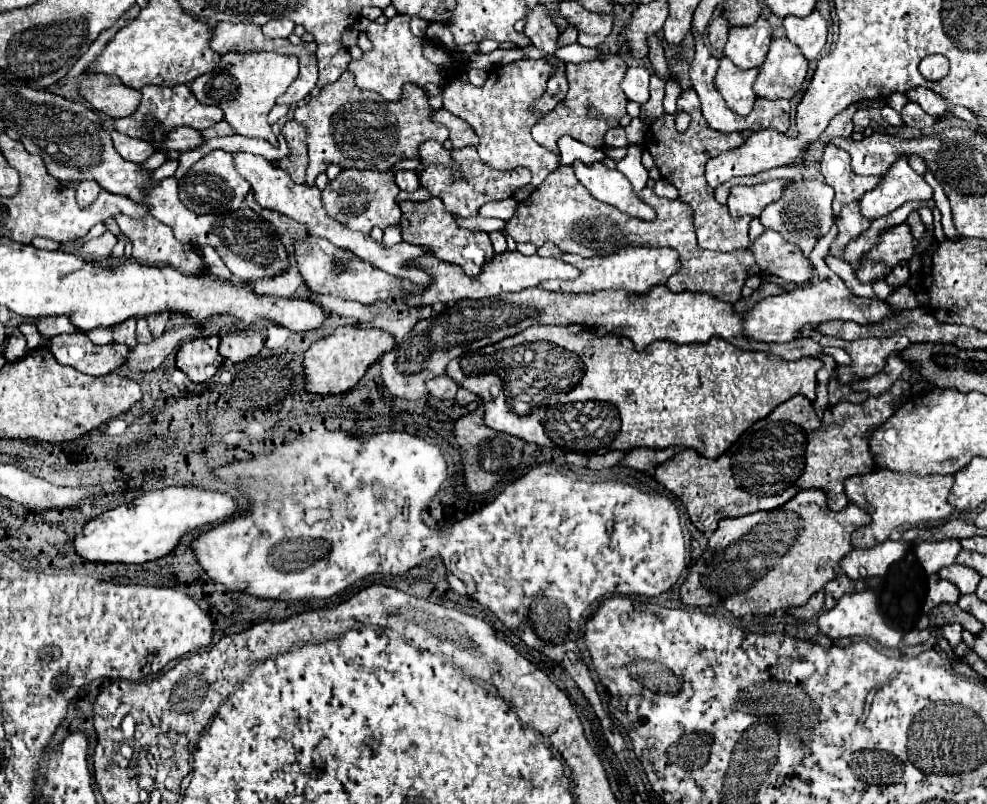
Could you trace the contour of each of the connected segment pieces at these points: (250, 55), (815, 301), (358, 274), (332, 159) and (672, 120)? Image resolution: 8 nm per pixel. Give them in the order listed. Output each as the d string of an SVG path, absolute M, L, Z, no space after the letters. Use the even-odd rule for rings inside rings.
M228 52L222 66L210 74L202 74L192 82L192 92L202 104L216 104L224 112L224 120L242 136L264 138L272 146L278 140L268 124L268 112L288 86L298 78L298 58L280 56L274 52Z
M832 224L830 232L816 242L816 246L810 254L810 260L814 262L814 266L818 270L818 282L814 280L810 286L796 288L796 290L784 292L780 296L764 298L762 302L758 302L754 306L754 310L746 312L746 334L750 334L750 338L754 338L758 342L790 342L796 338L796 334L800 334L804 330L804 326L810 326L812 330L816 330L820 324L834 322L834 320L856 322L856 324L878 324L894 314L890 310L890 306L878 298L854 296L852 290L844 284L844 280L838 278L824 264L822 256L830 248L836 234L838 234L838 228L836 228L836 224Z
M304 236L294 242L296 252L296 264L304 278L304 282L310 286L316 294L332 294L342 300L356 300L360 304L374 304L382 300L382 294L394 298L404 292L404 280L394 278L368 262L362 262L358 256L354 256L346 248L334 246L330 240L320 236Z
M344 72L336 82L328 84L322 88L320 96L294 108L294 120L300 122L306 128L306 142L308 142L308 172L306 172L306 186L314 186L314 180L318 174L326 172L330 164L338 164L340 168L366 168L366 170L388 170L392 164L406 160L406 158L416 158L418 146L430 138L444 142L448 138L448 130L444 126L438 126L430 120L430 114L434 110L428 104L428 94L410 84L404 86L402 98L398 102L388 102L380 94L368 92L368 90L358 90L354 84L354 76L350 72Z
M692 88L684 90L678 96L676 114L664 112L660 118L650 122L650 126L648 126L644 148L652 154L654 164L660 170L662 178L668 180L678 190L678 198L694 210L694 226L696 226L696 234L698 234L698 244L706 250L732 252L732 250L740 250L740 248L750 246L748 228L750 228L752 218L750 216L732 218L728 208L724 204L716 202L714 190L704 180L704 166L710 158L714 158L714 156L718 156L726 150L738 148L742 144L744 144L742 132L724 134L724 132L716 132L708 126L708 122L702 118L702 112L700 112L700 100L698 100L698 96L694 94ZM680 112L686 112L692 118L686 132L676 130L676 116Z

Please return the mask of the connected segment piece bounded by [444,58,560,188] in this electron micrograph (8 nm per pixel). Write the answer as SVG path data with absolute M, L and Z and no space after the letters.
M516 60L506 66L494 66L488 72L484 86L476 88L470 82L454 80L444 88L444 108L452 114L464 118L480 138L478 154L482 162L494 170L512 170L524 166L532 172L532 186L538 188L550 172L560 164L560 158L550 150L536 144L530 136L532 126L544 116L534 112L532 106L546 92L546 82L552 70L544 60Z

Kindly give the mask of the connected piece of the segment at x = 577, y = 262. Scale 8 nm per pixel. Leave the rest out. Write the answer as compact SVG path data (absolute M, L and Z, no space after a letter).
M546 242L538 248L540 256L560 256L562 260L576 266L582 274L578 280L570 282L542 282L544 290L560 290L560 292L574 292L574 294L594 294L602 290L624 290L628 294L646 294L656 284L666 284L672 274L682 268L678 252L674 248L648 248L648 246L624 246L606 256L592 256L582 258L578 254L562 254L556 250L554 244Z

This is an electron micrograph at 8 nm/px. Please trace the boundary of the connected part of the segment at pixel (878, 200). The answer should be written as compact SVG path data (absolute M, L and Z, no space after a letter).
M898 156L898 160L882 178L882 182L860 198L860 208L868 220L876 220L900 208L904 202L930 198L932 188L926 184L926 180L910 168L908 158Z

